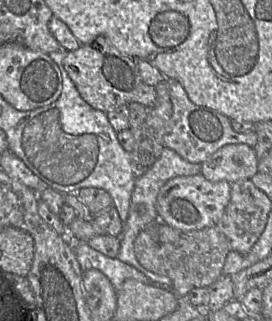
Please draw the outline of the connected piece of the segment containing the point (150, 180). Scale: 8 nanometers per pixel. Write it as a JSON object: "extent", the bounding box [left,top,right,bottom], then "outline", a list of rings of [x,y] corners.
{"extent":[117,147,201,285],"outline":[[[163,147],[161,155],[154,164],[142,176],[135,180],[135,185],[131,195],[129,215],[127,220],[123,223],[123,231],[119,236],[120,250],[117,255],[117,259],[133,266],[136,270],[148,277],[152,282],[163,285],[171,285],[171,280],[168,277],[153,273],[144,268],[138,262],[134,252],[134,240],[146,226],[159,220],[156,210],[156,200],[163,185],[175,177],[193,176],[199,173],[201,173],[201,164],[188,162],[172,149]]]}

